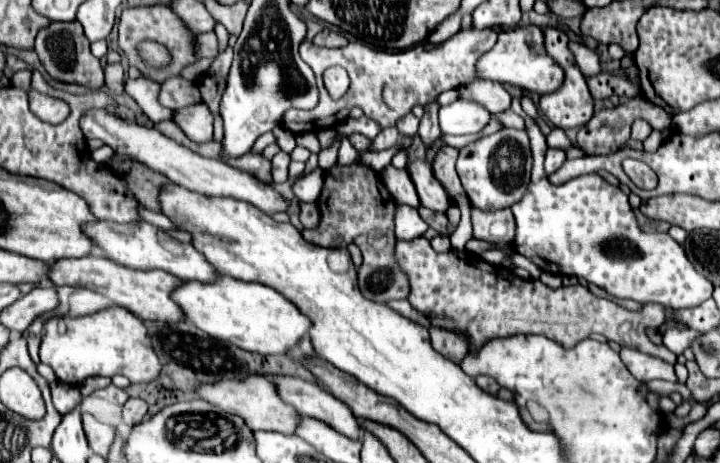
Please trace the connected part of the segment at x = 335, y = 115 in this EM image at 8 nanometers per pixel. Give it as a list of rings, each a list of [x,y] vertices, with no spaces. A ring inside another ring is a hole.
[[[492,28],[460,30],[452,38],[436,46],[414,46],[404,52],[380,52],[366,44],[350,42],[346,48],[320,48],[312,42],[300,44],[300,56],[316,72],[320,82],[320,108],[316,114],[284,114],[282,126],[292,134],[318,132],[322,128],[338,126],[352,108],[362,108],[364,114],[376,120],[382,128],[394,126],[400,116],[408,114],[414,104],[428,104],[440,92],[466,86],[476,80],[476,60],[496,44],[498,34]],[[330,66],[342,66],[350,76],[350,88],[340,100],[332,100],[322,84],[322,72]]]

